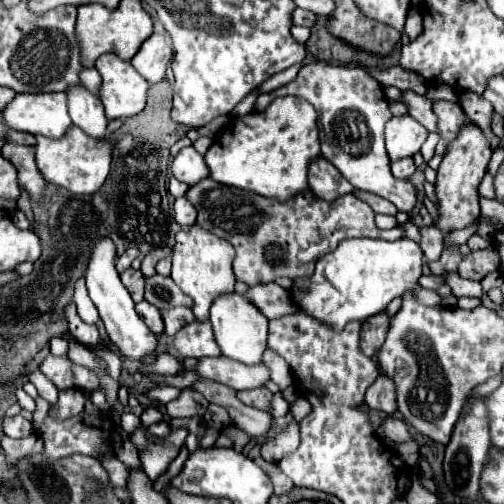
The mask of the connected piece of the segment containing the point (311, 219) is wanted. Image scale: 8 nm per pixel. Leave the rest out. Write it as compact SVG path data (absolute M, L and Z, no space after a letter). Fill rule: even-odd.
M206 177L192 185L186 193L186 199L194 203L198 213L198 225L214 235L226 239L236 249L234 257L234 273L236 279L246 285L270 283L276 277L308 277L314 273L316 261L302 261L300 255L316 247L320 243L328 243L324 253L330 253L344 239L354 237L370 237L370 239L386 239L396 241L402 237L402 229L394 227L390 231L382 231L374 225L374 211L354 195L344 195L334 203L326 203L316 199L310 191L296 195L290 203L274 203L272 199L262 199L250 191L242 191L236 187L226 187L212 177Z

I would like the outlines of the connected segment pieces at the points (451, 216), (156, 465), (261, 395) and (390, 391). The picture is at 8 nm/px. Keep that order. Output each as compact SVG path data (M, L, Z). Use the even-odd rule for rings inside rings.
M468 123L466 129L460 131L458 139L448 145L448 151L438 167L438 177L436 177L436 211L438 217L434 219L434 227L438 227L444 235L456 229L470 227L480 215L480 197L478 197L478 183L482 181L488 161L490 161L490 145L482 131Z
M172 429L172 433L164 437L164 445L148 443L148 451L140 453L144 473L148 475L150 481L156 481L162 473L166 473L168 465L176 459L186 435L188 435L186 429Z
M246 389L246 391L238 391L236 393L238 399L244 403L244 405L252 405L256 409L266 409L268 403L270 403L270 391L268 389Z
M380 375L366 391L366 405L374 411L382 411L392 415L398 405L396 405L396 387L394 381L388 375Z

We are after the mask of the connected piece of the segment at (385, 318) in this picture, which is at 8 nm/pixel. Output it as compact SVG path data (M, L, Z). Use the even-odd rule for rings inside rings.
M378 313L378 315L372 315L370 319L366 319L362 323L362 351L370 357L374 357L384 339L386 339L386 333L388 333L388 327L390 327L390 315L388 313Z

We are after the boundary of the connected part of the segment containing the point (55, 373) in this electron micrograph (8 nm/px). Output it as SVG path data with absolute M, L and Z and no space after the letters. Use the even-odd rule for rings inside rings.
M48 353L46 359L40 363L40 371L58 387L58 389L72 389L74 387L74 373L72 373L72 359L68 355L52 355Z

